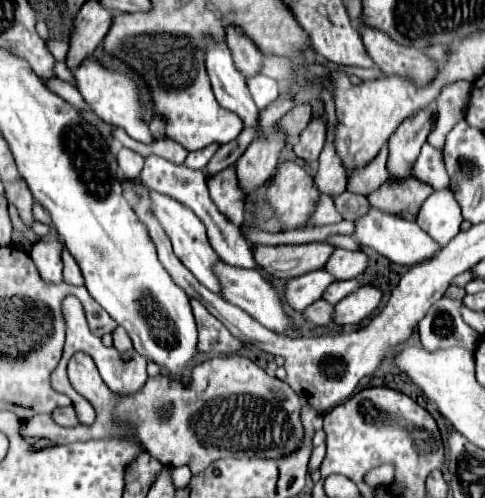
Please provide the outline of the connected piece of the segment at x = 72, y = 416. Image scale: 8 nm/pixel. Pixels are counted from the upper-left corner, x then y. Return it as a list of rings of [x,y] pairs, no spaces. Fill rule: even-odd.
[[[73,405],[55,409],[53,419],[55,419],[59,425],[63,425],[63,427],[75,427],[75,425],[79,425],[79,419],[77,419],[77,413],[75,413]]]

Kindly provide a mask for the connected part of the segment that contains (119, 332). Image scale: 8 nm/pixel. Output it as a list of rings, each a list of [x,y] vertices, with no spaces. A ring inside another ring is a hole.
[[[117,327],[117,329],[113,331],[113,347],[115,347],[117,351],[127,351],[127,349],[133,347],[133,345],[131,345],[131,339],[127,337],[127,331],[125,331],[123,327]]]

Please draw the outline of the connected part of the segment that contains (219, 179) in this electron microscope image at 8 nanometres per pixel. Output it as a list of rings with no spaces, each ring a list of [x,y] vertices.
[[[225,169],[209,179],[209,193],[219,211],[235,225],[243,223],[245,193],[237,183],[233,169]]]

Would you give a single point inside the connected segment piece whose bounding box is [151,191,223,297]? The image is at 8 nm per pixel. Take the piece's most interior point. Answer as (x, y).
(187, 233)

